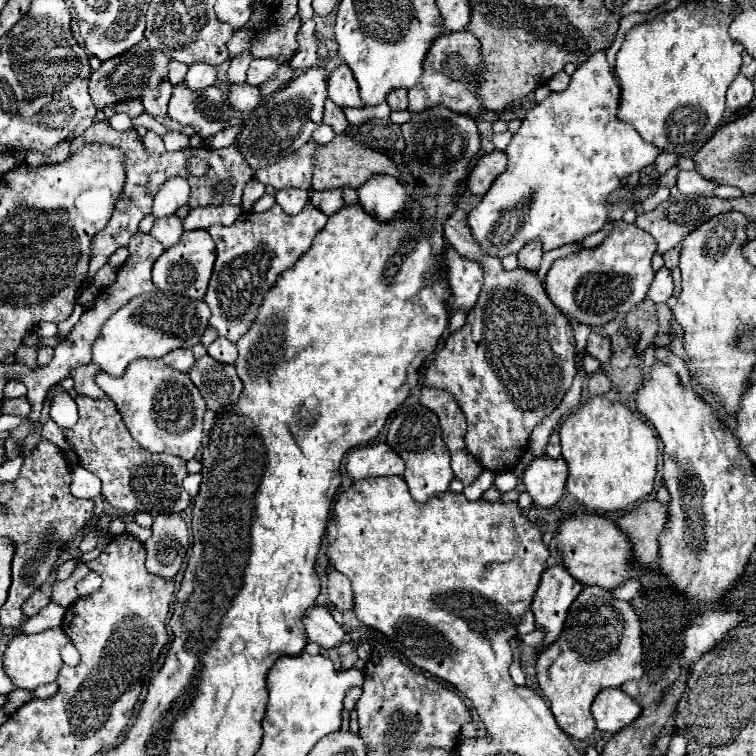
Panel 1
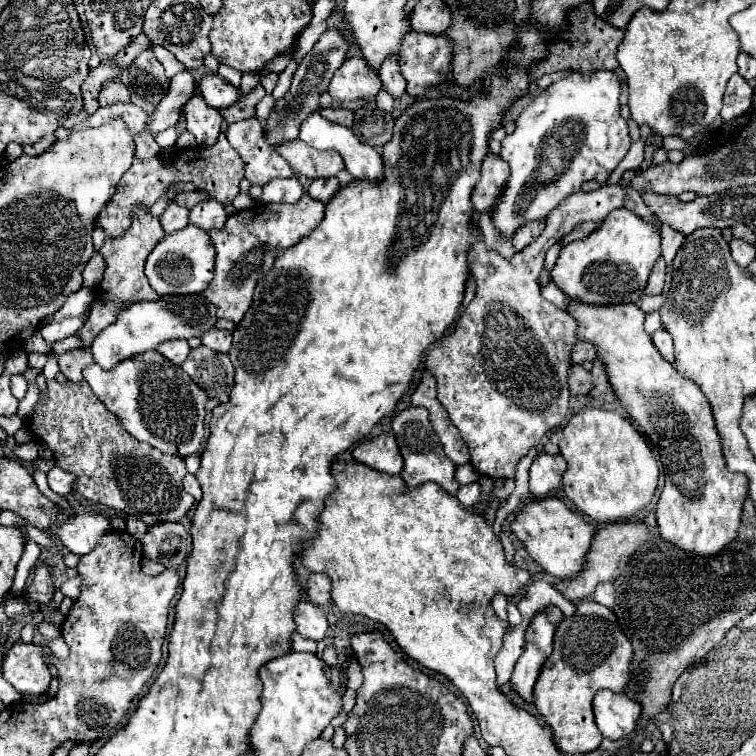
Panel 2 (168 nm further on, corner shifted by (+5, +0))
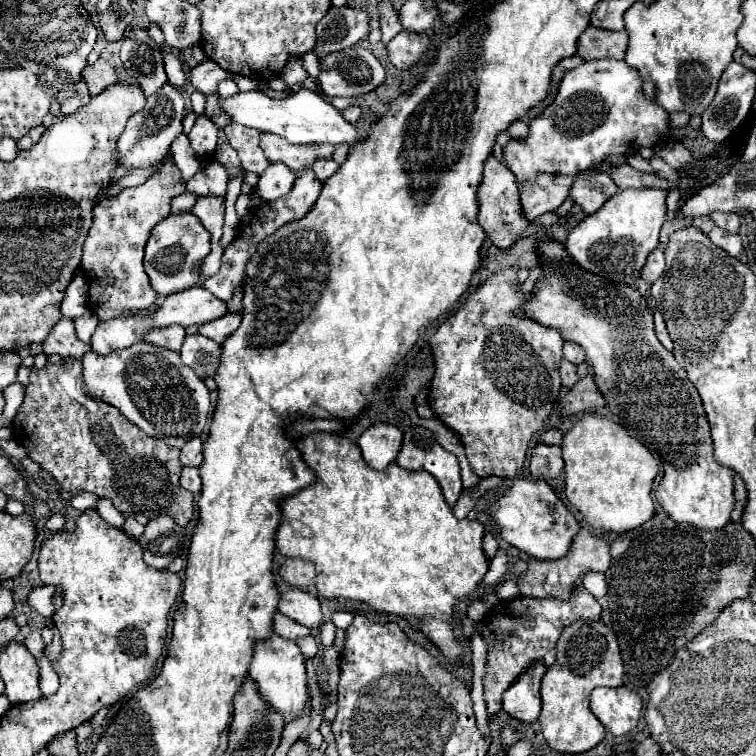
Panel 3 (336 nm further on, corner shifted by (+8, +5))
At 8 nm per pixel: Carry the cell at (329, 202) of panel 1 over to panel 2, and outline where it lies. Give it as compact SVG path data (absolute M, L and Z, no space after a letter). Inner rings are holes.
M327 177L327 179L313 179L307 191L313 199L319 199L319 201L327 203L335 195L337 189L339 189L337 177Z

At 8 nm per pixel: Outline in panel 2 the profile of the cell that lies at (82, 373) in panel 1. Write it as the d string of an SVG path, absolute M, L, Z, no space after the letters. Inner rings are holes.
M73 349L73 351L59 355L59 369L73 383L79 383L83 379L81 371L83 371L83 367L87 367L91 363L93 363L93 355L91 355L91 351L85 351L85 349Z

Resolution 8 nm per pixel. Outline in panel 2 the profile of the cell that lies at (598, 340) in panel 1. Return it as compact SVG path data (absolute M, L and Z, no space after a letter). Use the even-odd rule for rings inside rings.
M577 341L575 347L573 347L573 355L571 355L571 361L573 363L585 363L585 361L595 361L597 353L595 353L595 347L591 347L591 343L587 341Z

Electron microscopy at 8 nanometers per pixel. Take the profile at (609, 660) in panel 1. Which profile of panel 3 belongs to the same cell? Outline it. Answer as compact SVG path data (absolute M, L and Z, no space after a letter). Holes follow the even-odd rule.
M576 620L562 630L556 650L556 662L542 678L542 712L538 722L552 750L566 754L586 752L594 748L606 734L606 728L588 706L590 692L598 686L622 686L624 668L618 638L602 620Z

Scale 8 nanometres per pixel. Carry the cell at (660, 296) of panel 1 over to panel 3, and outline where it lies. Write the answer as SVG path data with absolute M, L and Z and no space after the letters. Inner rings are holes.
M656 248L656 250L648 256L648 260L646 260L646 264L644 264L642 280L648 282L648 284L652 284L652 282L656 282L656 280L662 276L662 272L664 272L664 252L662 252L662 248Z

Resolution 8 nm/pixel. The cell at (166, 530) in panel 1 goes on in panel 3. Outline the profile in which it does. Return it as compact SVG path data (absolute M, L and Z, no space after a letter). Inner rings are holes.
M158 516L146 524L140 544L144 548L144 562L164 570L176 556L186 556L190 548L190 530L176 526L168 516Z

